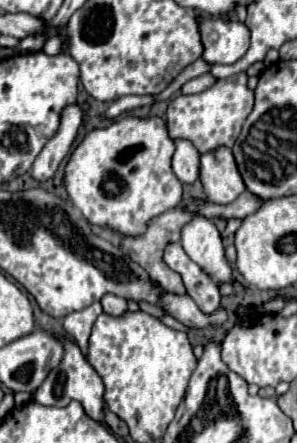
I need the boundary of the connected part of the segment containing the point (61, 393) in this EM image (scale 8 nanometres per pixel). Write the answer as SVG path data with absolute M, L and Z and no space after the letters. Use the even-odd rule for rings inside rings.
M63 340L63 344L65 344L65 350L67 350L65 358L59 364L59 368L55 368L55 370L49 372L49 376L45 378L45 382L41 384L41 388L35 392L35 402L43 404L43 406L59 406L59 408L63 408L69 402L77 400L77 402L83 404L85 412L91 418L95 418L97 422L103 422L103 418L105 418L105 414L103 414L103 410L105 410L105 402L103 402L105 386L103 386L101 378L91 368L91 364L83 358L79 346L75 346L73 342L67 342L67 340Z

